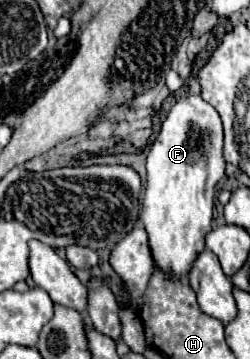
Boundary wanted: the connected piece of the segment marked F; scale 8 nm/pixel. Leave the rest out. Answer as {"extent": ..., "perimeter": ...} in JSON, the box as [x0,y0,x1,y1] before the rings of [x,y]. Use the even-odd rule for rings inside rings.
{"extent":[141,94,223,276],"perimeter":[[[201,94],[179,98],[169,110],[147,156],[141,224],[149,234],[157,270],[167,268],[173,276],[187,276],[187,268],[191,268],[195,256],[205,248],[205,234],[211,232],[215,184],[223,174],[223,126],[217,110]]]}

